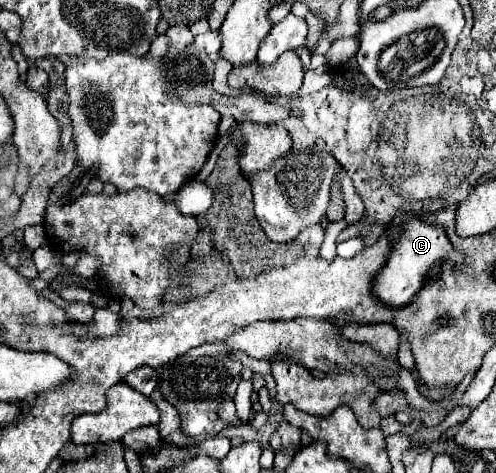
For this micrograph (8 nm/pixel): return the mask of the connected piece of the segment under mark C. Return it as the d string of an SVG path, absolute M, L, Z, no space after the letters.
M409 220L407 224L403 224L401 236L391 246L391 252L387 256L385 266L377 272L371 292L383 304L387 304L391 308L403 308L423 288L425 276L429 274L429 270L435 264L441 264L445 260L451 260L455 266L463 266L463 262L465 262L465 256L461 252L455 252L453 244L449 242L445 228L425 224L421 220Z

